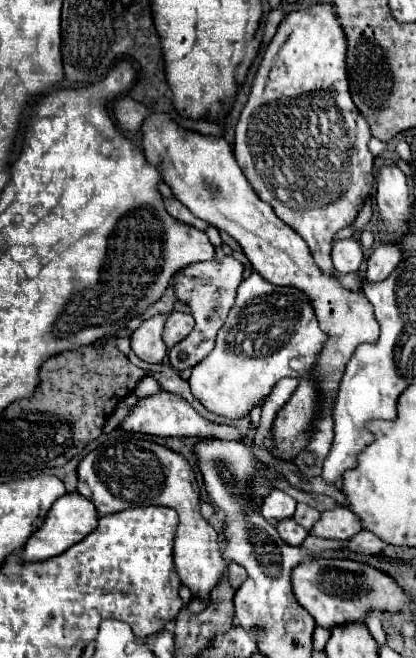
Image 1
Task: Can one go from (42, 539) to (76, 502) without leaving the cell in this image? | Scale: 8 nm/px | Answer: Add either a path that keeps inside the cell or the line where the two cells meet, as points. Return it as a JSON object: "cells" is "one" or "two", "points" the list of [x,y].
{"cells":"one","points":[[60,522]]}

